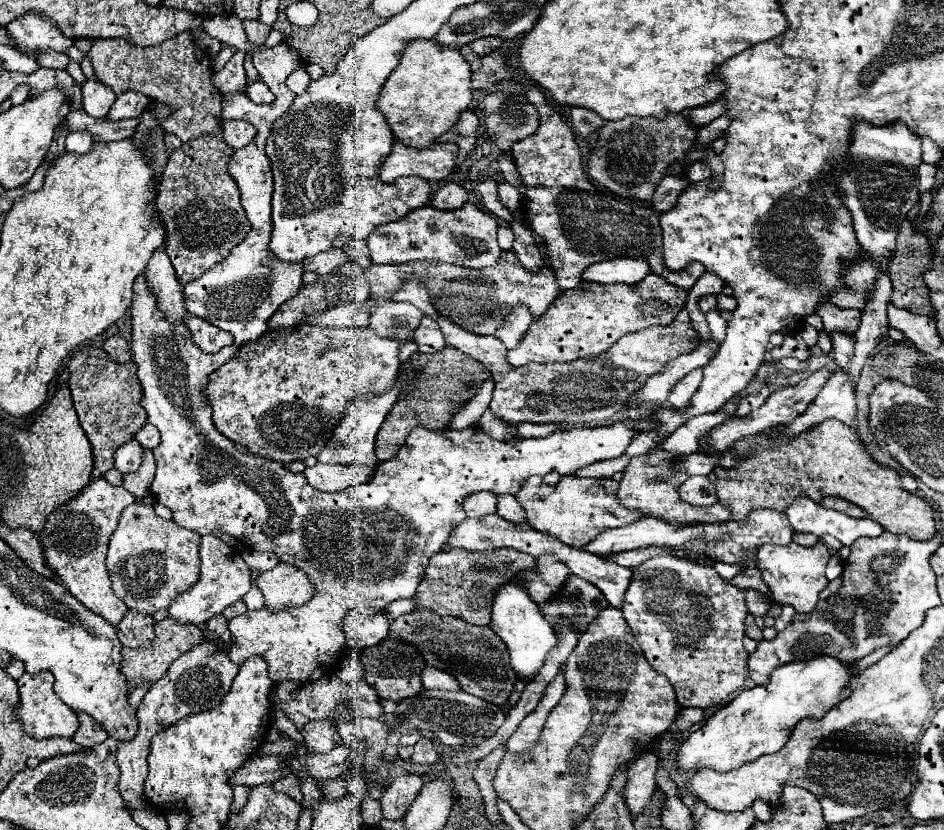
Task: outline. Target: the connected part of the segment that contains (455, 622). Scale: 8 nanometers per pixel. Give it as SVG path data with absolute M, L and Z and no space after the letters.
M423 608L395 619L391 623L389 636L413 642L429 666L449 672L459 680L461 690L475 694L481 700L503 706L515 688L517 676L511 668L507 646L495 632L491 632L489 626L477 626L453 616L439 616Z

